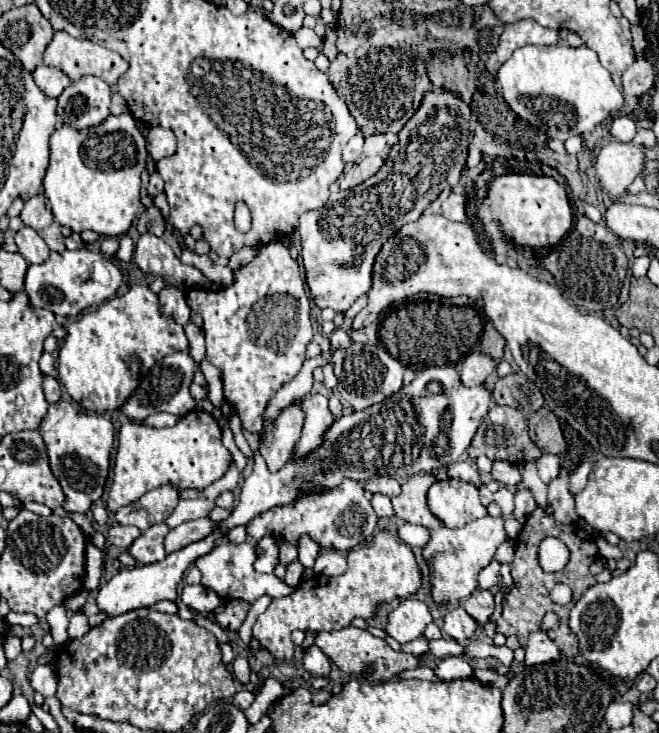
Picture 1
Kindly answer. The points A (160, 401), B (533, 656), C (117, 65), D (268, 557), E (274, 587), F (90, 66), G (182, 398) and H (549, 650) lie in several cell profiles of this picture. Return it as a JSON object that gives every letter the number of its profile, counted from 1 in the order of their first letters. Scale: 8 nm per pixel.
{"A":1,"B":2,"C":3,"D":4,"E":5,"F":3,"G":1,"H":2}

